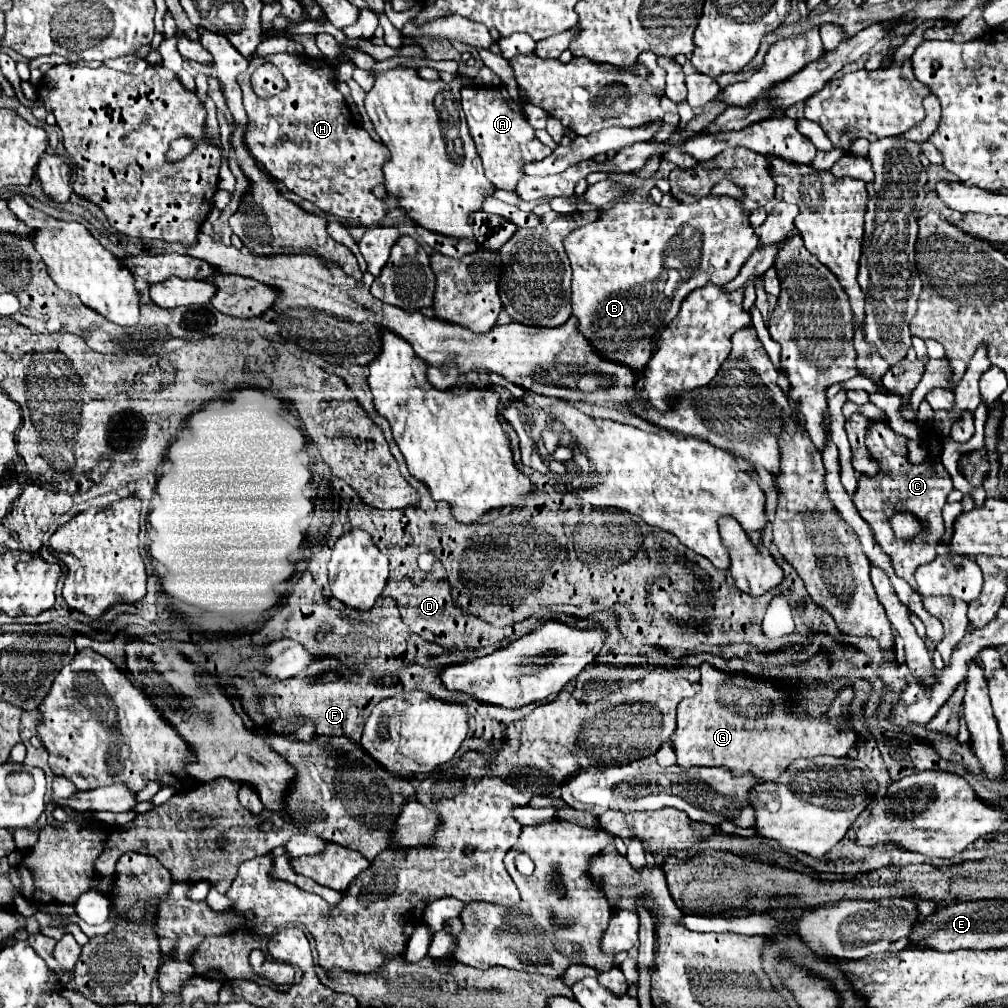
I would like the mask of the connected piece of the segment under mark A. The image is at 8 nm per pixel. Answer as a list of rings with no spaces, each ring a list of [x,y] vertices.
[[[504,86],[462,88],[462,110],[466,114],[470,136],[476,144],[476,150],[484,164],[486,176],[496,188],[504,188],[504,190],[512,192],[516,182],[524,176],[524,174],[520,174],[520,166],[534,162],[534,160],[542,160],[552,152],[548,146],[544,146],[534,136],[534,128],[528,124],[522,108],[514,102],[514,98],[508,94],[508,90]]]

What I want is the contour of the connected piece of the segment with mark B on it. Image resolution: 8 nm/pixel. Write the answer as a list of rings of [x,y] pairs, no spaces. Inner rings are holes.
[[[704,196],[696,204],[670,208],[616,202],[612,210],[600,212],[596,222],[564,238],[574,272],[572,316],[578,318],[578,332],[600,356],[642,372],[660,338],[656,330],[672,322],[684,298],[706,284],[724,286],[740,272],[756,244],[748,214],[730,196]]]

